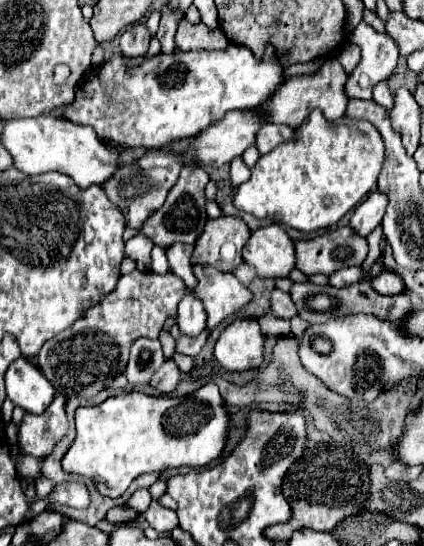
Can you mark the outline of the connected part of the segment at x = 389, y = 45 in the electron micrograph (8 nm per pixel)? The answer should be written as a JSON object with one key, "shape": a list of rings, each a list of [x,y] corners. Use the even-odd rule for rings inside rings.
{"shape":[[[363,22],[351,32],[351,42],[361,48],[361,62],[349,76],[345,94],[347,98],[371,100],[373,86],[387,80],[397,66],[397,44],[373,28],[363,28]]]}

